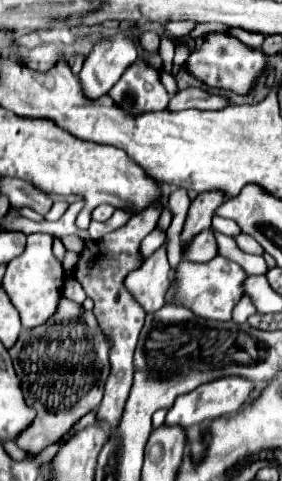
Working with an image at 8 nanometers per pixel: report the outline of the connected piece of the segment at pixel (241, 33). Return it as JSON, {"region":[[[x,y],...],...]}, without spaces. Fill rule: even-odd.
{"region":[[[229,28],[225,34],[227,34],[227,36],[233,36],[233,38],[237,38],[237,40],[241,40],[245,46],[249,46],[249,48],[257,48],[257,50],[261,48],[261,44],[263,44],[263,40],[265,40],[263,34],[243,30],[243,28]]]}

